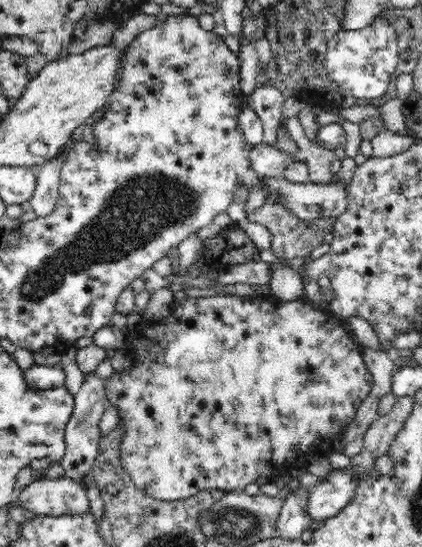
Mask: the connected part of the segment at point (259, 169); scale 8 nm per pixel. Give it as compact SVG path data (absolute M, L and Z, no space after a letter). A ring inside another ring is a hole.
M260 143L253 147L249 156L249 165L256 171L260 178L281 177L286 167L294 161L299 161L295 156L281 153L278 146Z

